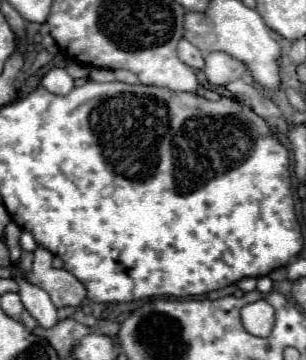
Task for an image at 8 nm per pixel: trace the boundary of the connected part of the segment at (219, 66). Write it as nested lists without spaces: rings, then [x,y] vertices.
[[[209,53],[205,55],[203,73],[211,85],[225,87],[231,81],[241,79],[241,75],[245,73],[245,65],[227,53]]]

